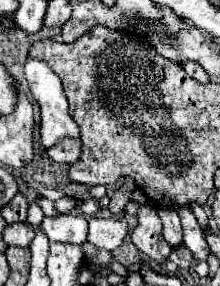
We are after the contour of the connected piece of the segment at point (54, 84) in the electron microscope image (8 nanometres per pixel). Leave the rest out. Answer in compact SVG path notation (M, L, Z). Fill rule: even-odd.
M32 56L26 58L24 76L28 80L34 100L40 104L40 144L54 146L64 136L78 138L78 126L68 116L68 102L60 78L50 68Z

